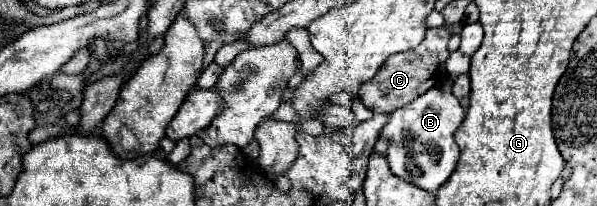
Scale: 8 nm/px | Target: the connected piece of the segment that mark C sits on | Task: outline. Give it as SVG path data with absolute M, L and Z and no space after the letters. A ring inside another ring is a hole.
M445 27L427 29L425 39L413 51L391 55L379 67L379 73L371 81L361 85L361 89L359 89L361 103L367 109L371 109L373 113L387 113L389 115L395 109L399 109L399 107L407 105L409 101L413 101L415 97L423 95L431 87L441 85L445 81L445 61L449 57L449 51L447 51L449 35L451 35L449 29L445 29Z

